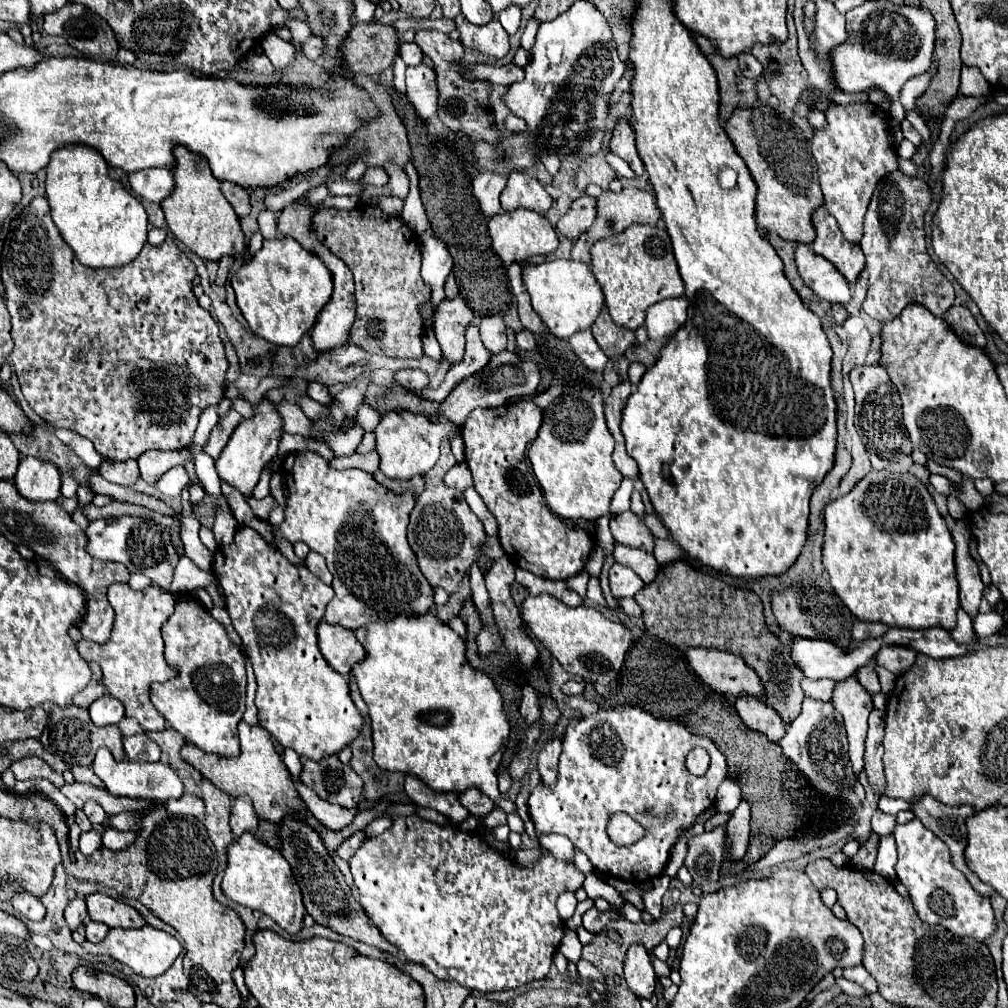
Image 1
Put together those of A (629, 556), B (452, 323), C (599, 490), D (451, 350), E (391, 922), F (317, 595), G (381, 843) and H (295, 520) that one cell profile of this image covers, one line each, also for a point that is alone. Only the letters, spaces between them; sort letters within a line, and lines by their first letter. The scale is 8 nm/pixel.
A
B D
C
E G
F
H

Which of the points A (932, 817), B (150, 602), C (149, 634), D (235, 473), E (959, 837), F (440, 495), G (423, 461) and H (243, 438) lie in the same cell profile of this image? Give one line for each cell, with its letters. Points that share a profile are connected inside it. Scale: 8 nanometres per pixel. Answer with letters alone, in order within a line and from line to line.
A E
B C
D H
F
G

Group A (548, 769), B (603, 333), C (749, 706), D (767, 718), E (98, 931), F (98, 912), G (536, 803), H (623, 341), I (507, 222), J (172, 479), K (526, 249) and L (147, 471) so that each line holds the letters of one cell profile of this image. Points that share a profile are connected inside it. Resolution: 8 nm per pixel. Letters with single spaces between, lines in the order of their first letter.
A
B H
C D
E
F
G
I K
J
L

